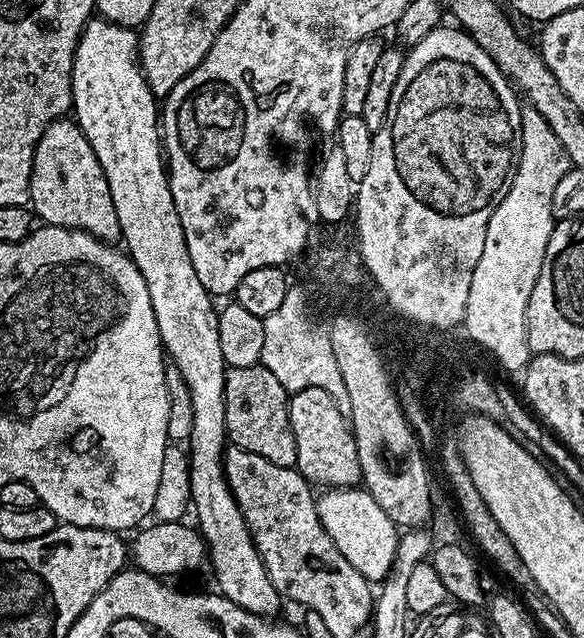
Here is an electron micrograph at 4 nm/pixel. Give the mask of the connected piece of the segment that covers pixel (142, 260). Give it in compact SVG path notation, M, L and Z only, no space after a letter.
M103 19L89 20L82 31L79 43L76 44L74 67L72 68L71 112L74 114L76 124L80 126L82 135L86 135L90 147L94 151L94 155L98 155L98 163L102 163L102 171L106 175L106 183L110 183L110 199L114 199L114 211L118 211L118 223L120 224L122 245L128 256L131 257L132 262L138 267L138 271L142 271L142 279L146 279L146 283L150 287L150 303L153 304L154 315L158 319L158 331L160 332L160 342L164 344L164 352L170 358L174 368L182 375L182 379L186 379L186 387L190 391L190 403L194 406L194 427L191 428L190 439L186 442L186 452L189 461L190 491L192 492L190 505L193 510L196 508L197 522L195 521L195 524L199 528L201 537L204 538L206 557L210 562L210 565L212 561L212 573L216 576L217 587L215 588L220 595L231 601L231 603L238 603L238 607L242 607L251 613L257 613L259 617L272 619L277 616L276 612L280 609L282 598L280 592L274 587L274 583L270 583L270 575L266 575L266 567L262 563L262 559L254 547L254 539L246 527L246 519L242 519L242 511L238 507L238 503L230 491L228 480L224 474L224 451L228 436L226 435L226 407L224 406L224 371L226 366L222 359L222 346L218 343L218 319L220 318L220 314L217 306L212 306L212 304L214 304L212 294L206 291L206 287L202 287L202 283L198 283L198 275L194 275L194 263L190 259L190 251L186 247L186 235L182 231L182 219L178 219L178 211L174 207L174 195L170 191L170 183L168 182L166 157L162 152L162 117L158 112L158 98L152 94L152 88L148 85L148 80L144 78L144 73L140 69L139 59L140 46L138 44L138 33L136 29L127 29L118 23L105 21Z

